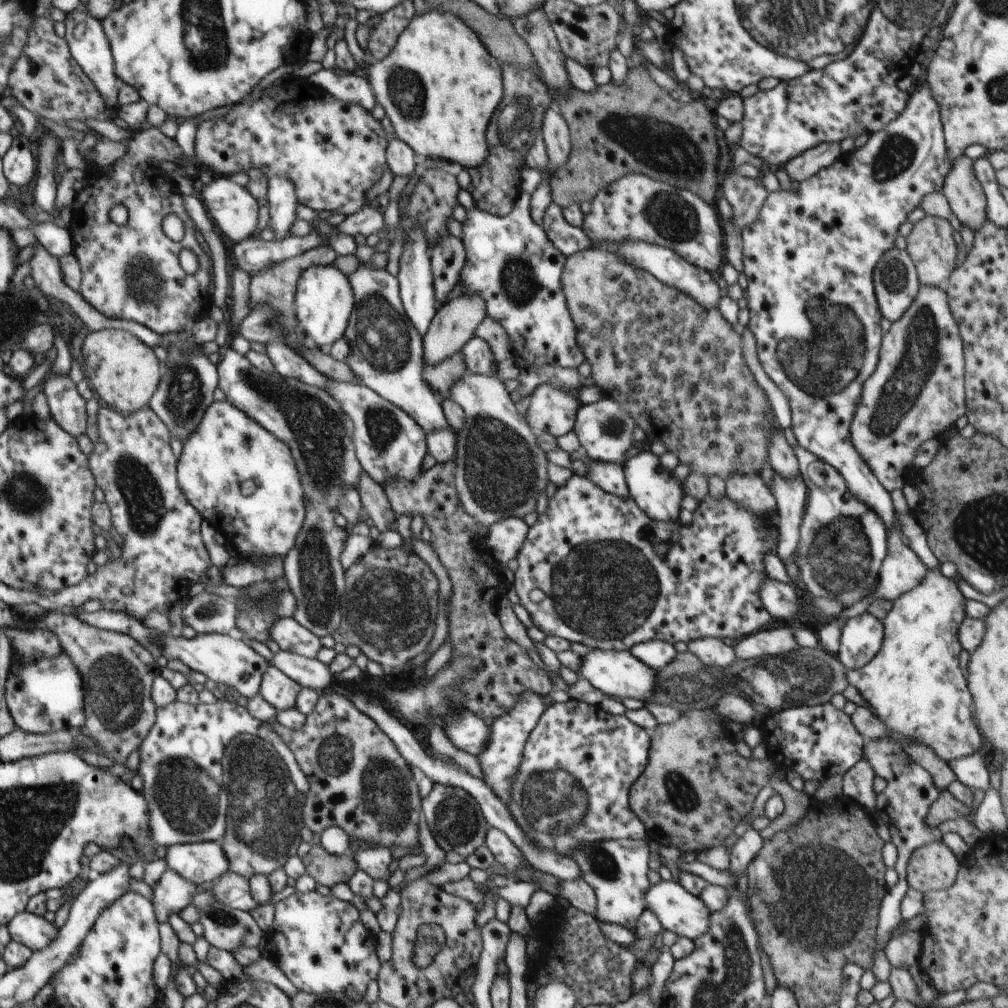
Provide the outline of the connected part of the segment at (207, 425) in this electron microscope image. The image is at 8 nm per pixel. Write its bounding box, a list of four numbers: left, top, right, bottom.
[179,399,305,559]

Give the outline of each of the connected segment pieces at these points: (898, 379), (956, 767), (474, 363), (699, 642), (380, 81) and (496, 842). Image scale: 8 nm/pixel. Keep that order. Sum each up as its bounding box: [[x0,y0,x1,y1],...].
[[851,285,966,492],[948,754,991,795],[462,336,498,377],[687,637,737,667],[364,8,503,169],[485,827,522,877]]

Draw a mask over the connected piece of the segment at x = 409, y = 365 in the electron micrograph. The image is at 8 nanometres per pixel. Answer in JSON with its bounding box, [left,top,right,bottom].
[345,260,450,434]

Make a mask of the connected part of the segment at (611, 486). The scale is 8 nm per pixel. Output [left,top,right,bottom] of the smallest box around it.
[587,461,630,499]

